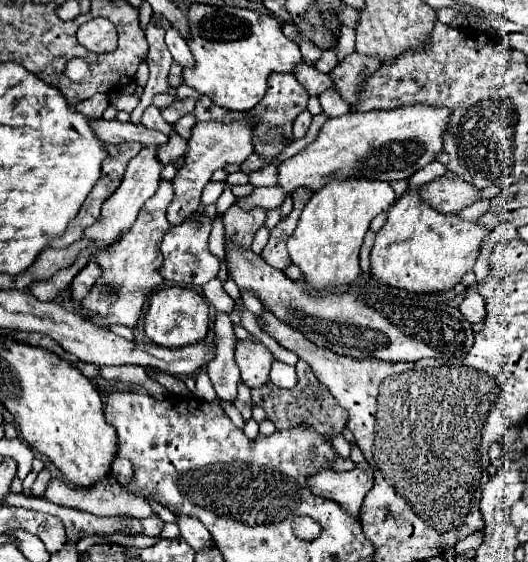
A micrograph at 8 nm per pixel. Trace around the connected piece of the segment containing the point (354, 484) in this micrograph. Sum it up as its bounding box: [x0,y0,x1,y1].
[308,467,374,517]

